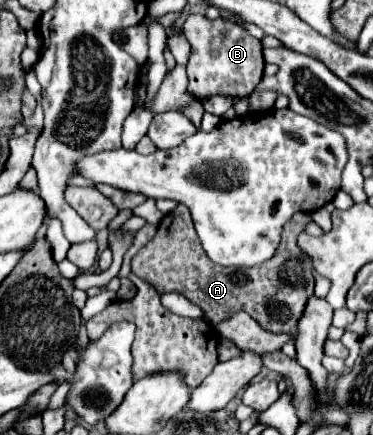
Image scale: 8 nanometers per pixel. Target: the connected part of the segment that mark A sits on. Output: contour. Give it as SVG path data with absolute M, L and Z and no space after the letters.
M178 204L158 224L158 234L154 240L150 240L150 244L134 256L132 272L152 282L160 292L174 290L184 294L192 304L204 310L204 318L212 326L220 324L222 318L230 318L232 314L244 310L268 332L292 332L302 316L306 300L314 292L312 266L308 264L304 252L296 246L296 238L306 222L310 222L310 214L306 212L296 212L292 220L286 222L278 252L274 252L270 260L254 268L224 268L214 264L206 252L202 252L190 210L184 204Z

